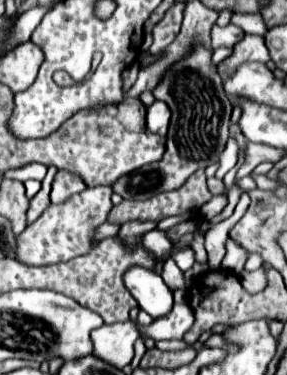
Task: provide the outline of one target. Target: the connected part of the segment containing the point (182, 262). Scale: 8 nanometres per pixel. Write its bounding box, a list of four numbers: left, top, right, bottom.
[171,247,195,271]

